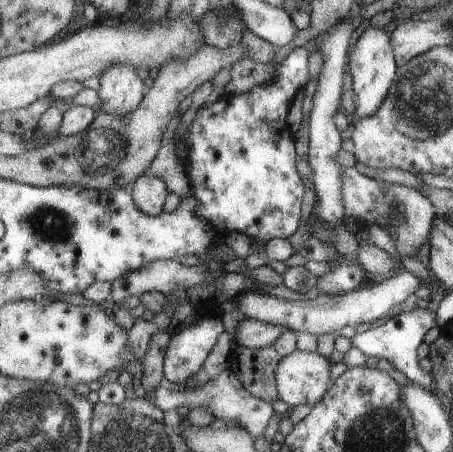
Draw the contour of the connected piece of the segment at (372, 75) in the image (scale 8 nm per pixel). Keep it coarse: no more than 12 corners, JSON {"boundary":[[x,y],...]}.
{"boundary":[[365,27],[350,52],[353,120],[396,83],[392,33]]}

